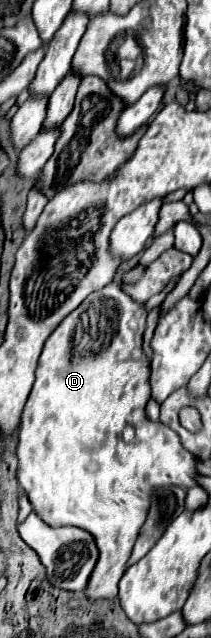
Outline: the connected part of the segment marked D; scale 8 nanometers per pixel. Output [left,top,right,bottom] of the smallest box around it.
[17,281,195,599]

